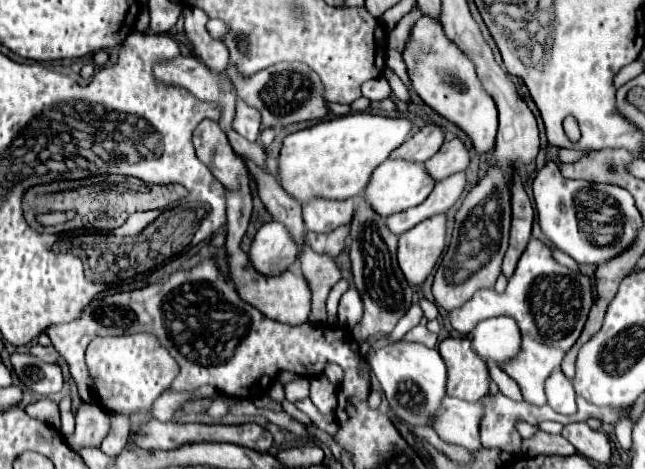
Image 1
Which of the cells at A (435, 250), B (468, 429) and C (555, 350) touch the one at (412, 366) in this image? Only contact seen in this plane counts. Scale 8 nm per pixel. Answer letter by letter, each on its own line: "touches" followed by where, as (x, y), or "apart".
A: apart
B: touches (436, 410)
C: apart

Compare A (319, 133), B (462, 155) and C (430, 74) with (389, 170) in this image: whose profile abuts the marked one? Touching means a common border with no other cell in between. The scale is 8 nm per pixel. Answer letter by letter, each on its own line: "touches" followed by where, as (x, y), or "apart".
A: touches (371, 174)
B: touches (427, 173)
C: apart

